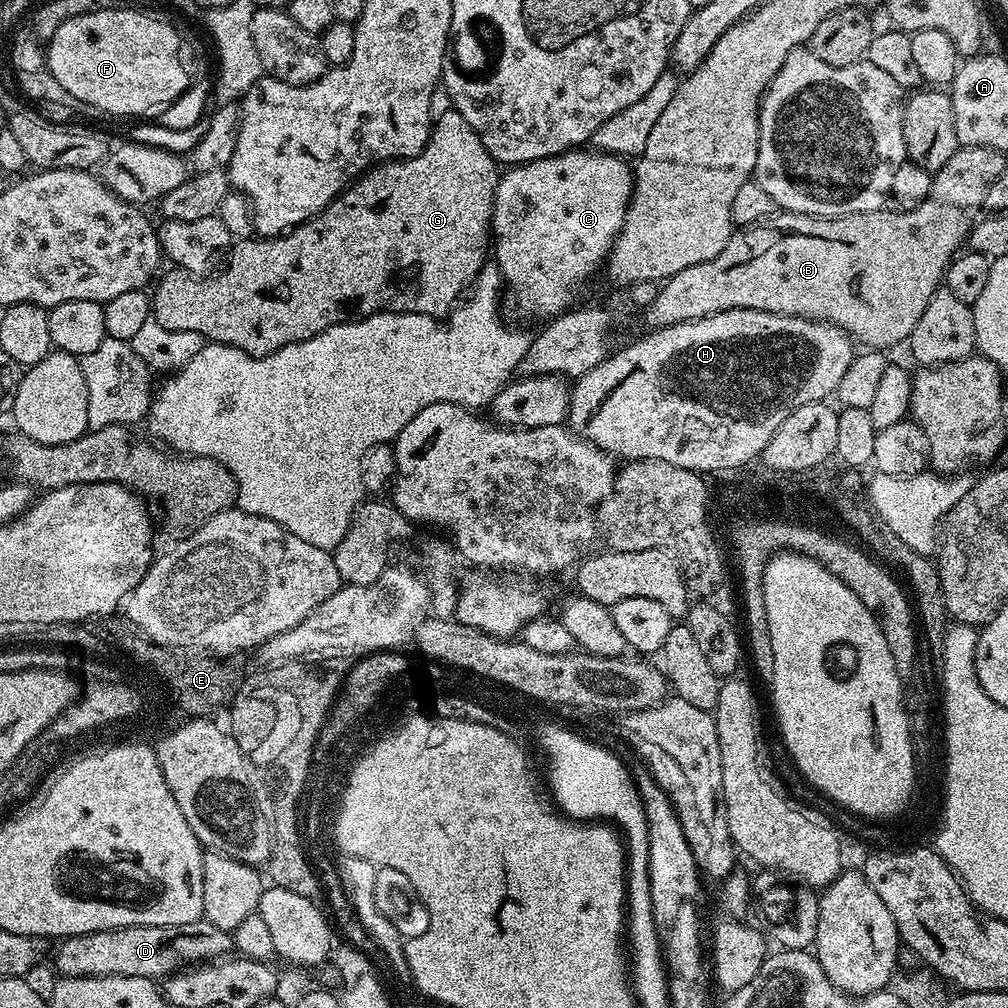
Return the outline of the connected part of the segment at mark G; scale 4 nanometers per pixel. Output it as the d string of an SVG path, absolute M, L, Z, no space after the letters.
M449 110L446 114L435 117L428 144L418 155L391 162L380 162L369 167L363 175L353 180L319 216L304 221L295 230L271 238L236 240L223 267L207 278L194 277L178 267L173 267L172 272L166 273L164 277L161 275L150 292L151 317L166 330L194 331L195 334L204 336L205 341L237 348L245 352L247 356L268 356L287 344L314 338L314 334L335 324L345 323L349 318L374 316L378 312L417 312L423 316L447 317L489 259L492 207L496 197L496 183L499 182L500 177L501 173L498 171L496 159L489 154L486 146L482 146L474 126L470 126L470 122L462 118L462 114Z

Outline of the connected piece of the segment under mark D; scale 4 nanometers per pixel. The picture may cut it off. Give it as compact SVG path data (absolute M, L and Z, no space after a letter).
M203 918L182 926L130 926L91 932L85 936L69 936L55 945L54 968L60 976L137 976L147 980L167 978L174 972L215 962L234 948L231 932L218 930Z

